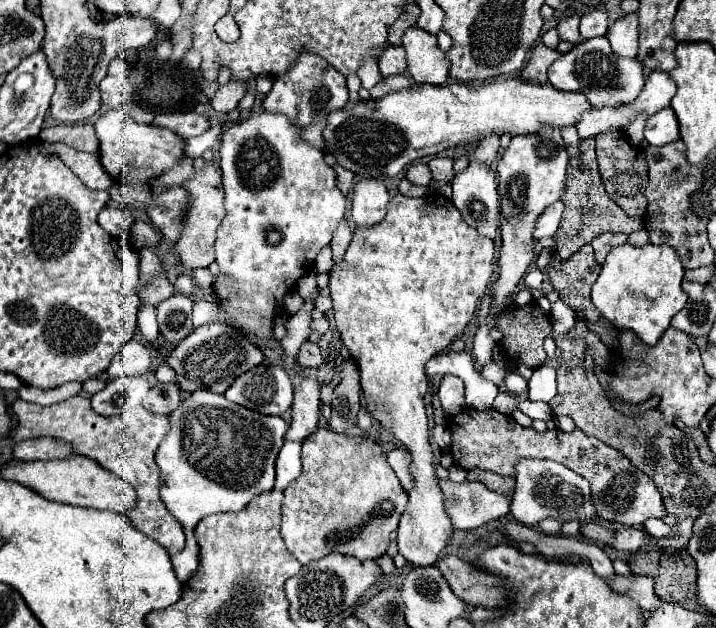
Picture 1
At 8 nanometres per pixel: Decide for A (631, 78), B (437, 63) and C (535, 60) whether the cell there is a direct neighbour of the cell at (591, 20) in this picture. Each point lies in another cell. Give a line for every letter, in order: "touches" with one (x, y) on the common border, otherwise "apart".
A: touches (594, 37)
B: apart
C: apart

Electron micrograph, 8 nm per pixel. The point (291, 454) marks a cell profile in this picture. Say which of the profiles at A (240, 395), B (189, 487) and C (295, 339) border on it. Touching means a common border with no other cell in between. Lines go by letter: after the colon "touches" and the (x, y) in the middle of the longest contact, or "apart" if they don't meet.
A: apart
B: touches (275, 462)
C: apart

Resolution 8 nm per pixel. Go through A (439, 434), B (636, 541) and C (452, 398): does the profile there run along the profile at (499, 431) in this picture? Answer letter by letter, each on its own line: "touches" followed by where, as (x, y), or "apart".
A: touches (450, 436)
B: touches (631, 526)
C: touches (458, 412)

